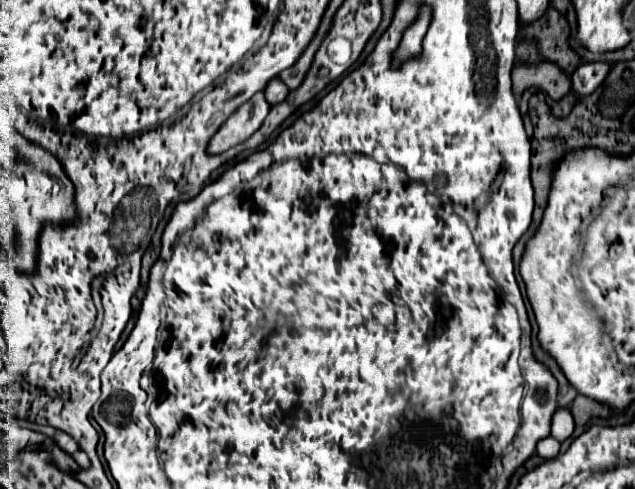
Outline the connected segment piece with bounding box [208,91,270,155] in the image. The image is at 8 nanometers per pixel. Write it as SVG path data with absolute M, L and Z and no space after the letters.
M256 93L248 103L244 103L214 135L214 139L208 145L210 155L220 155L246 139L250 139L264 123L266 115L270 111L268 101L264 99L264 93Z

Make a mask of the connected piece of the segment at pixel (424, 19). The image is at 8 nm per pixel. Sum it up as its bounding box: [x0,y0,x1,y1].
[396,7,430,59]

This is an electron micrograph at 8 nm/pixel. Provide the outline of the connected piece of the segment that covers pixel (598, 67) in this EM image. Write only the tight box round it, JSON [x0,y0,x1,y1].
[572,63,612,97]

